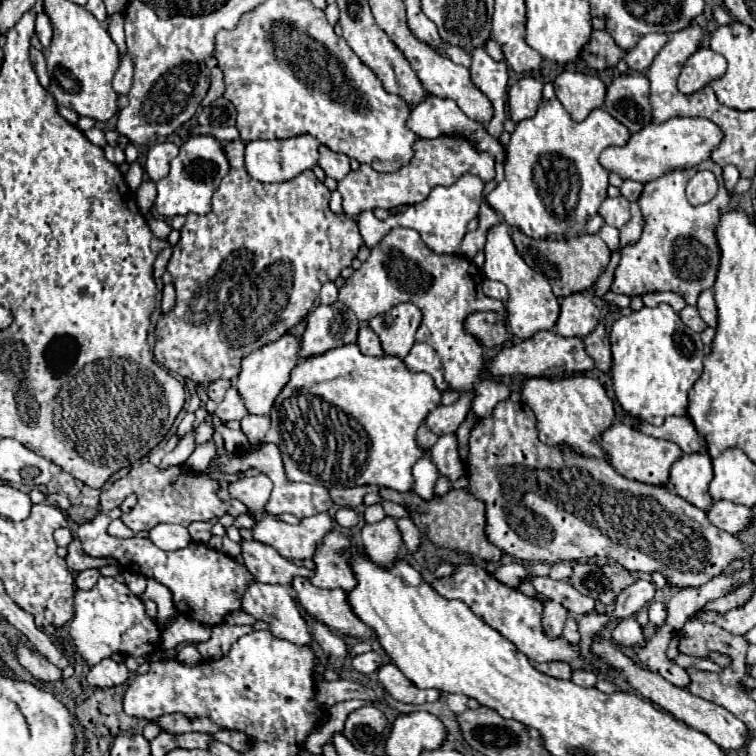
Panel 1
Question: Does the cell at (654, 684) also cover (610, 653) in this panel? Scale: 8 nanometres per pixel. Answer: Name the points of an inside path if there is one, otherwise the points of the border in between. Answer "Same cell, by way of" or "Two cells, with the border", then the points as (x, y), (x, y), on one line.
Same cell, by way of (630, 670)

